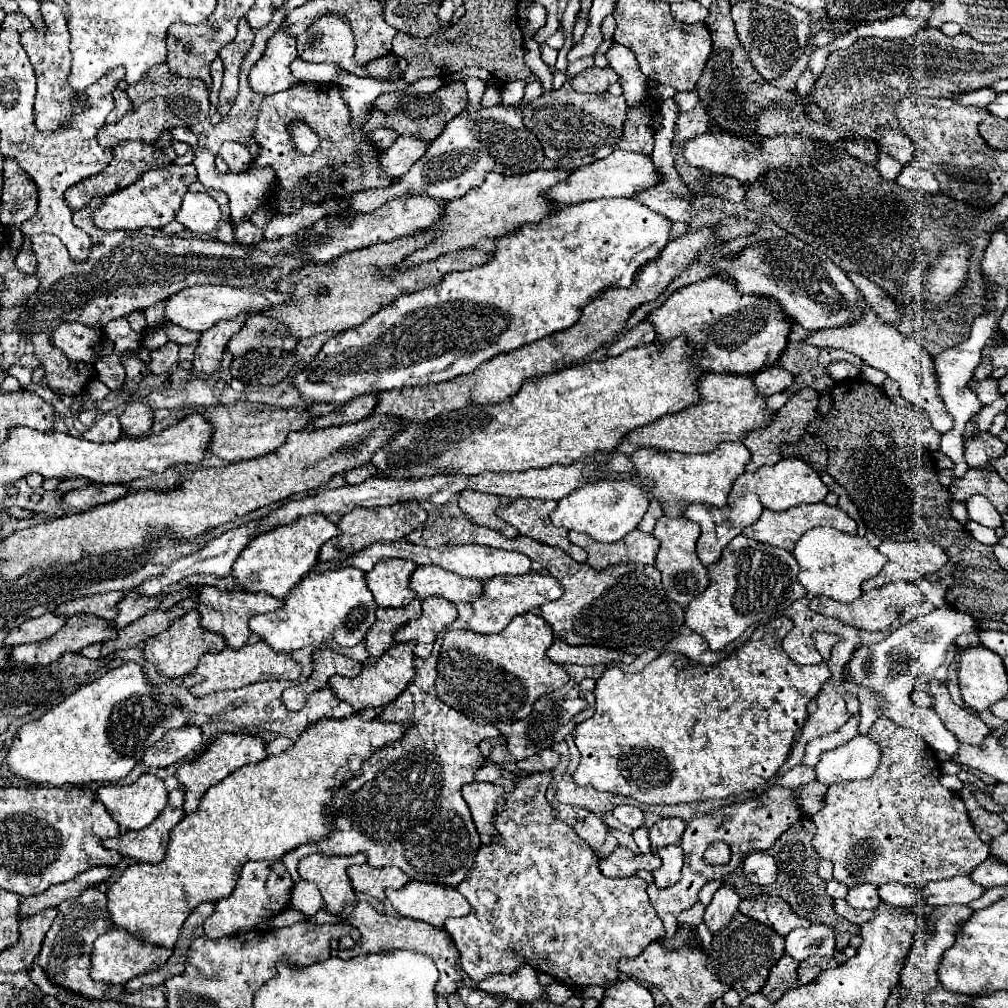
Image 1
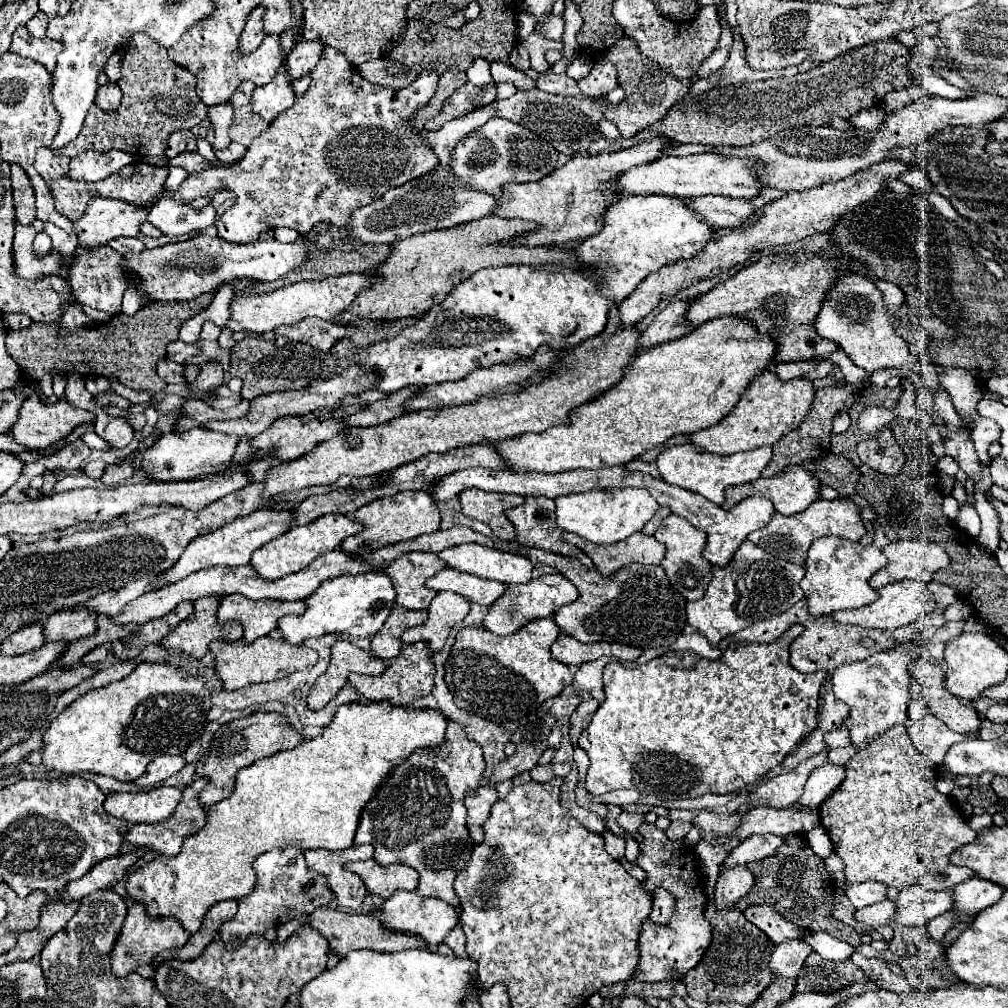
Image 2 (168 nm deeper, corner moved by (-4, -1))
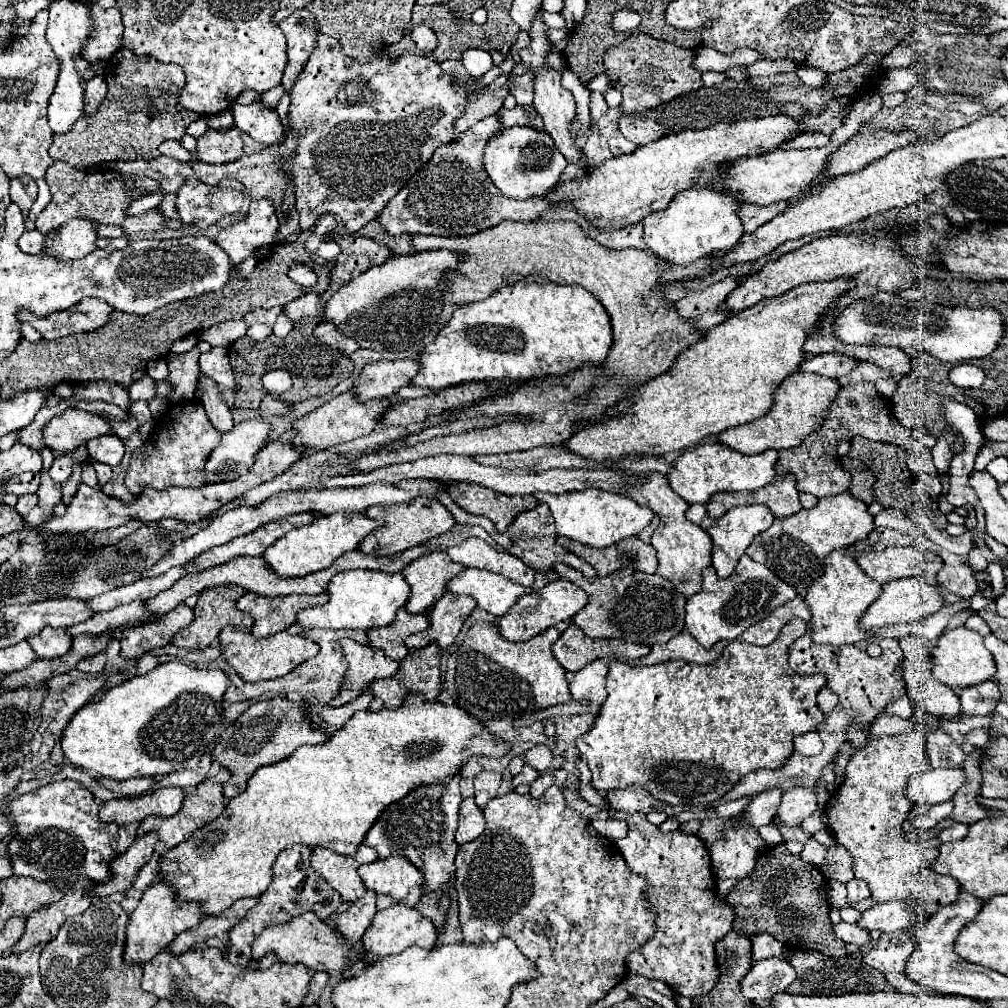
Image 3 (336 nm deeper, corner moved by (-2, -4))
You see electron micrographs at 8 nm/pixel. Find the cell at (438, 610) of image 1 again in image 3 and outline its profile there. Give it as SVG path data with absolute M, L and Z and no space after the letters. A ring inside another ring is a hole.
M445 593L431 609L429 609L429 627L421 633L415 633L405 643L409 649L421 649L431 641L437 641L443 649L453 645L459 635L465 619L477 607L477 601L469 595L453 595Z

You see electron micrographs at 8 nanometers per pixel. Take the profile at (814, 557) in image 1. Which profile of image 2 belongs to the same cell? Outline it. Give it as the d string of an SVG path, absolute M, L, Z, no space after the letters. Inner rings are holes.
M825 536L811 544L805 562L805 576L801 588L805 592L809 612L815 616L831 614L837 610L859 608L871 604L879 594L869 586L869 578L887 566L885 554L875 546L863 546L837 536Z

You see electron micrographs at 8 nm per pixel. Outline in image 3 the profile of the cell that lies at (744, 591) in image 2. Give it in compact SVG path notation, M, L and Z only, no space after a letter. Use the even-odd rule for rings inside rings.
M743 555L727 579L719 579L713 567L703 569L701 591L691 595L685 603L685 627L703 647L713 647L717 641L735 641L745 629L765 619L777 605L783 605L795 595L797 591L791 585L785 585L765 565Z

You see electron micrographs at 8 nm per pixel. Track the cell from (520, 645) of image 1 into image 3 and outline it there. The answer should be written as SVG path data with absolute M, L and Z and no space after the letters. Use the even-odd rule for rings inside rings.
M475 623L461 647L449 655L447 659L447 671L445 671L445 689L451 691L455 705L471 713L473 717L487 721L487 719L519 719L525 713L533 713L557 703L569 701L569 683L565 677L565 669L559 665L559 661L551 653L551 645L559 639L559 631L547 629L545 633L523 641L523 643L511 643L505 637L499 635L499 629L493 623Z

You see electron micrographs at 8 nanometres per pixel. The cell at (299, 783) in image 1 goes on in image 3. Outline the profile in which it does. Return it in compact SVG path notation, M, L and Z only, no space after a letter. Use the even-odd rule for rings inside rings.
M421 693L409 695L401 709L357 711L325 745L303 745L289 759L257 769L247 789L233 797L217 819L161 857L163 881L177 889L177 899L199 901L205 915L223 913L237 899L259 897L271 885L273 863L287 847L307 843L323 845L341 855L355 855L365 833L391 803L401 801L419 785L447 785L473 755L499 759L509 749L509 743L497 739L479 719L461 711L461 707L441 701L431 703Z

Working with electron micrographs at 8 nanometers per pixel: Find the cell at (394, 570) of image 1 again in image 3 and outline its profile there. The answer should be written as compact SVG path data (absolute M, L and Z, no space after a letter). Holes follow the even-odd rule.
M431 551L415 559L403 569L411 585L411 597L405 605L409 613L427 611L439 597L447 593L447 583L457 577L465 567L453 563L445 551Z

